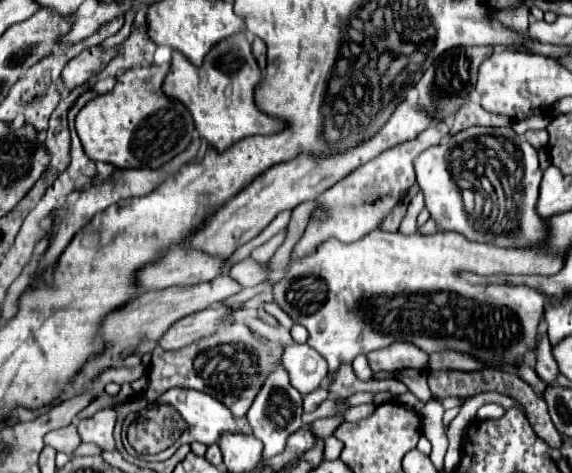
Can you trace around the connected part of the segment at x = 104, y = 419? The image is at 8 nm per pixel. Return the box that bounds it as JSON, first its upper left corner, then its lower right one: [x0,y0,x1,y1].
[78,409,116,451]

